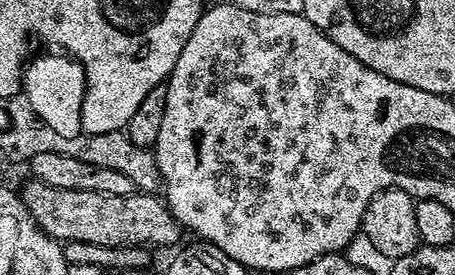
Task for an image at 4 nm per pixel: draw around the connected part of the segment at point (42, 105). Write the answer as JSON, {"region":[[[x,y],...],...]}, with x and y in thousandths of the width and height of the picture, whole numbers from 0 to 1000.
{"region":[[[130,193],[99,196],[75,211],[53,244],[46,309],[53,360],[81,425],[114,462],[134,502],[165,502],[180,491],[182,385],[191,276],[185,247],[156,207]]]}

